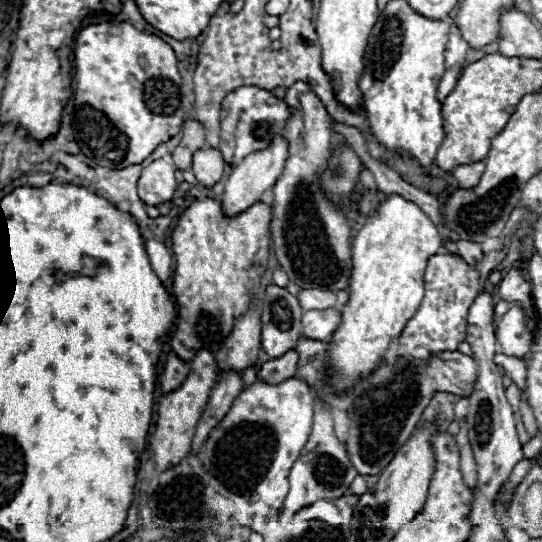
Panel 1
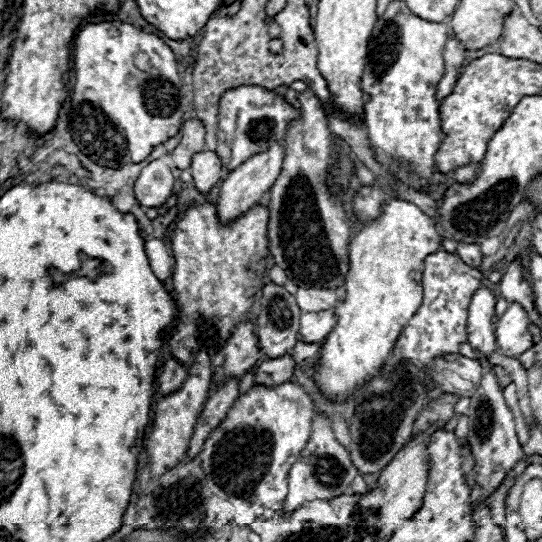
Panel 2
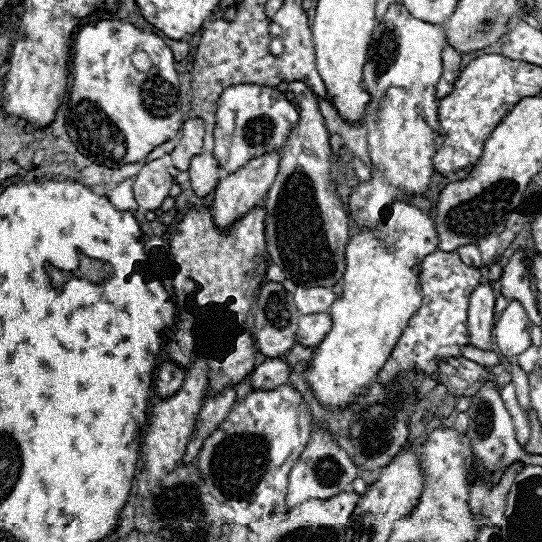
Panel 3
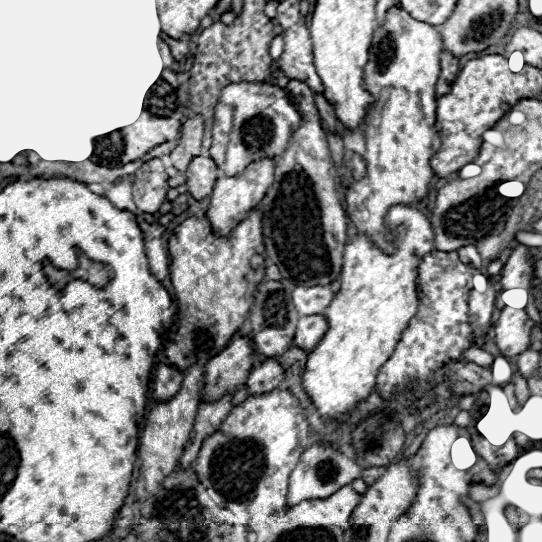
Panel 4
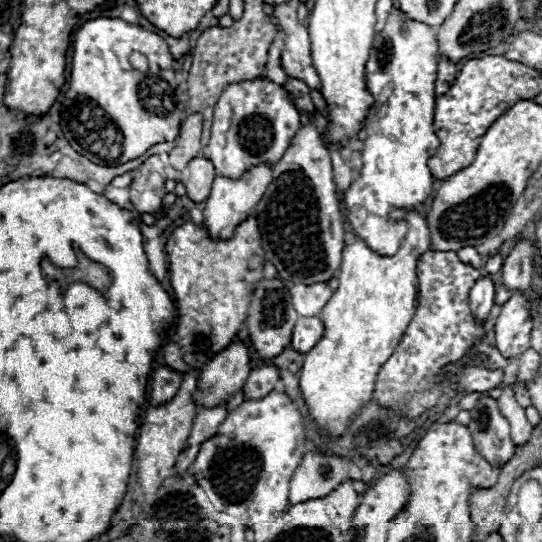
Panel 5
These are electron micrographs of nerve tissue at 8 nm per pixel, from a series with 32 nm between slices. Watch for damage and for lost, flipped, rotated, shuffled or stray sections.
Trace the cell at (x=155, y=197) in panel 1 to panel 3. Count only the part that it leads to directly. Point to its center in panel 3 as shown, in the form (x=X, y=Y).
(x=151, y=187)

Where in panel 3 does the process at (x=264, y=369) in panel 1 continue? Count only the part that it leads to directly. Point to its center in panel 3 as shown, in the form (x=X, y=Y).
(x=273, y=373)

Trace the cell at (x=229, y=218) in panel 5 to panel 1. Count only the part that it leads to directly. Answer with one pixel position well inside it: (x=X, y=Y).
(x=258, y=174)

